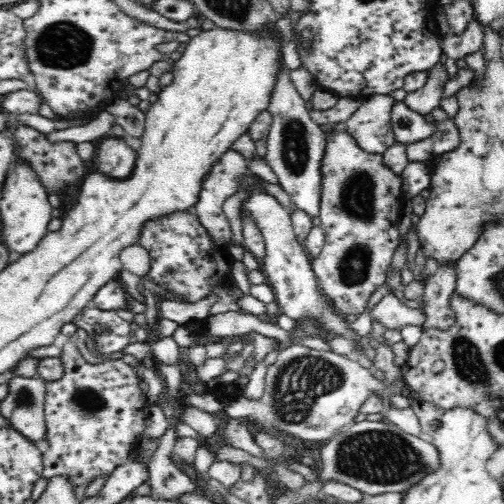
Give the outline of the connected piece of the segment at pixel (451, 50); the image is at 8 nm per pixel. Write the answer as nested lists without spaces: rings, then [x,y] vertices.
[[[474,14],[468,21],[466,28],[460,34],[448,34],[440,37],[443,53],[450,58],[463,58],[469,52],[476,52],[484,45],[484,25],[480,23],[478,15]]]

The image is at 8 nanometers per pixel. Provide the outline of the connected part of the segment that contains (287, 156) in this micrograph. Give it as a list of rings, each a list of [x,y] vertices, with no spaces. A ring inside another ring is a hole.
[[[280,55],[272,98],[267,108],[272,114],[273,124],[267,139],[268,151],[265,159],[276,173],[279,186],[290,193],[294,207],[315,217],[319,216],[320,208],[319,169],[326,150],[325,133],[310,119],[308,106],[298,93],[294,81],[290,79],[290,72],[283,55]]]

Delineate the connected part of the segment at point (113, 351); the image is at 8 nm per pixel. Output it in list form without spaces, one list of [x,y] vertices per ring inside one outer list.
[[[88,306],[73,318],[72,323],[87,332],[97,354],[118,356],[129,344],[130,323],[123,320],[117,311]]]

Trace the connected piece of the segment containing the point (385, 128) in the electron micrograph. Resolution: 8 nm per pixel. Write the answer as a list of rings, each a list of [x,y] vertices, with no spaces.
[[[386,94],[372,95],[345,122],[345,127],[358,141],[362,150],[370,154],[383,153],[396,142],[390,110],[394,100]]]

